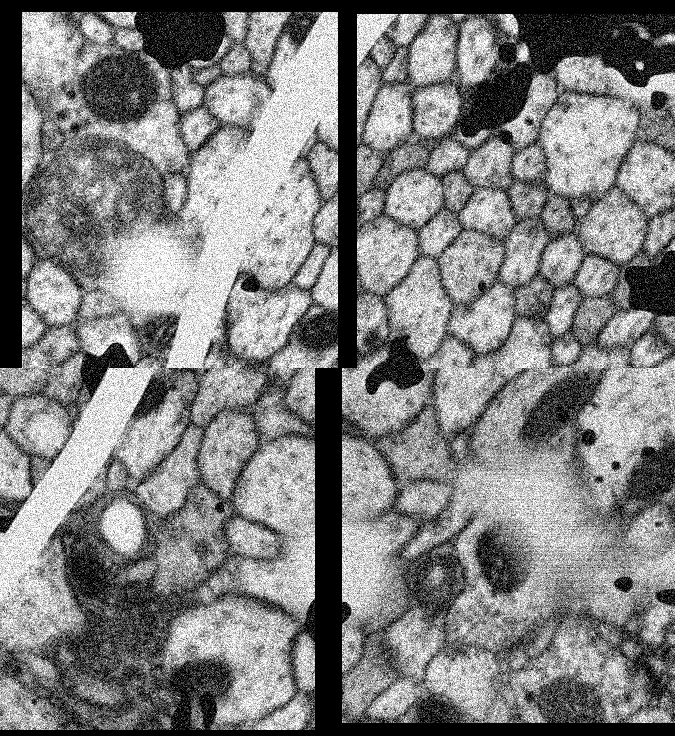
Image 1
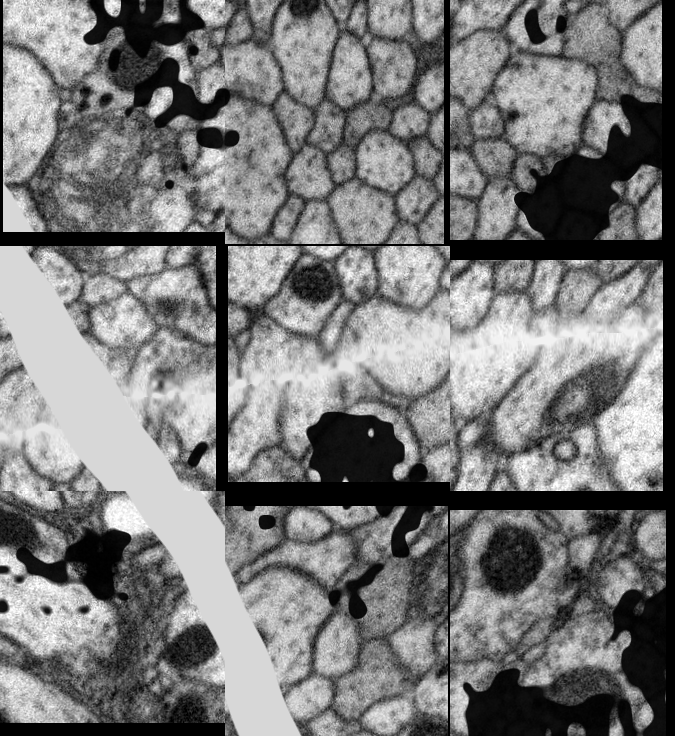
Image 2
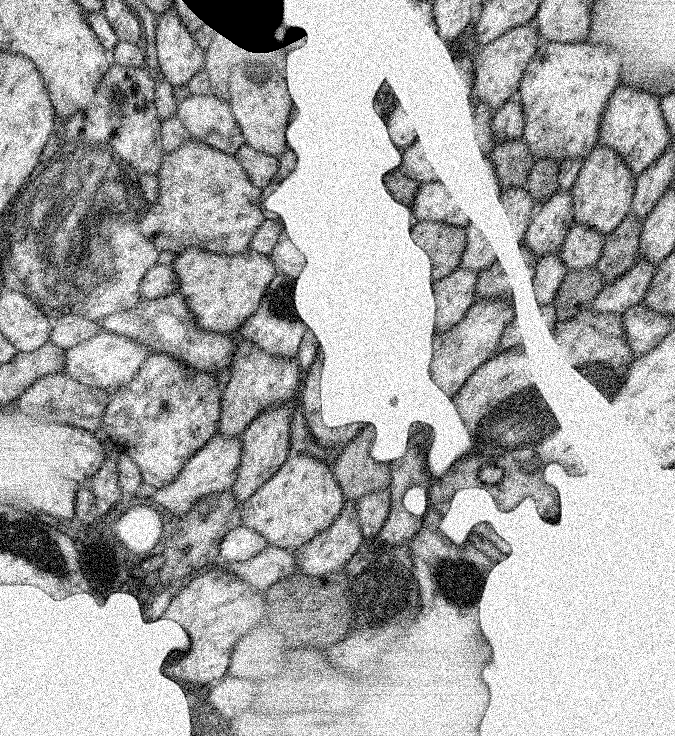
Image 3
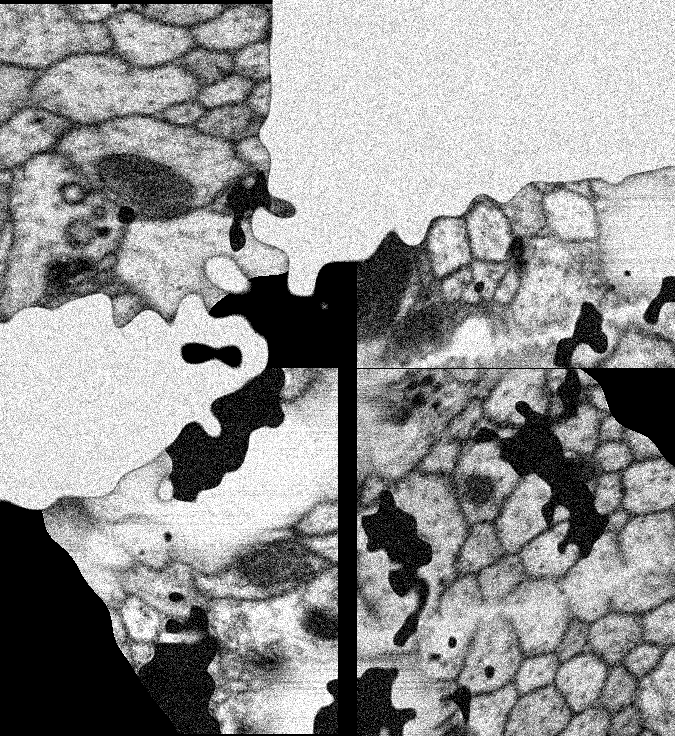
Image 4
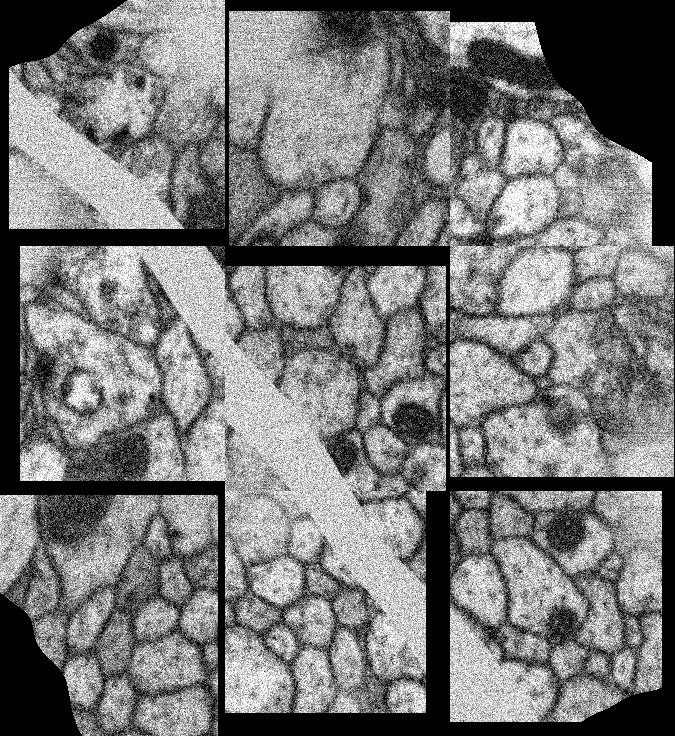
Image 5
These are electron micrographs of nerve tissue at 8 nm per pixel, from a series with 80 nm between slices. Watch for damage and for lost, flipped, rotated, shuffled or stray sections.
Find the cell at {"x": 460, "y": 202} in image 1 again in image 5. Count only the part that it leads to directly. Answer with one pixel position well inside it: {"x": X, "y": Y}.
{"x": 320, "y": 583}

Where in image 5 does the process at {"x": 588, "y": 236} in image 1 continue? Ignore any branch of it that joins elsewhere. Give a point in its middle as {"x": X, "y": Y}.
{"x": 167, "y": 663}

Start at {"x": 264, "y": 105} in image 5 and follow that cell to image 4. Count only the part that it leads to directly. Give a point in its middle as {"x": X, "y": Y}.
{"x": 149, "y": 542}

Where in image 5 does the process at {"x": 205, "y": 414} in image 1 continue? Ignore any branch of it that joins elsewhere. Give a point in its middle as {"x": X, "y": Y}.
{"x": 400, "y": 357}

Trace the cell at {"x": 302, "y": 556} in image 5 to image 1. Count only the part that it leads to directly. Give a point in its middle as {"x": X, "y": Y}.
{"x": 442, "y": 229}

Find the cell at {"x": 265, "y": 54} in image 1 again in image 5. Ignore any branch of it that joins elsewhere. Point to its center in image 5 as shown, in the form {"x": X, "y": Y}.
{"x": 603, "y": 631}

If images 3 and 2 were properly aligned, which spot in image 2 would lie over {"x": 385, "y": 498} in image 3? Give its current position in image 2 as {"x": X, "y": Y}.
{"x": 454, "y": 468}

